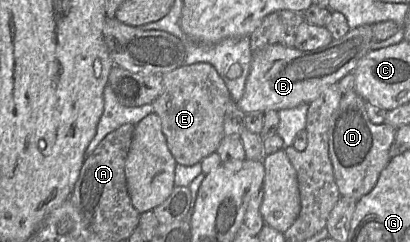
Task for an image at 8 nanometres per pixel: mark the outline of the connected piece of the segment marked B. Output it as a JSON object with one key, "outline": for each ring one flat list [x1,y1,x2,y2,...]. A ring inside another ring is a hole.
{"outline":[[373,24,350,29,342,38,315,50,300,50,281,44,267,45,252,52,250,72,238,107,246,114,252,111,280,111,302,103,310,104,327,87,352,73,359,60,370,51]]}

